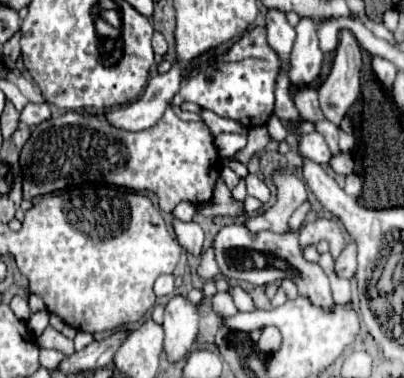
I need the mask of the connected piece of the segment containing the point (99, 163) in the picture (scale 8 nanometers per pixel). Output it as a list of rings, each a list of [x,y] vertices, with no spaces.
[[[167,107],[159,123],[135,135],[107,125],[99,115],[69,111],[47,119],[31,131],[21,151],[21,169],[25,199],[75,187],[79,181],[105,181],[135,191],[153,191],[159,197],[159,207],[171,213],[182,201],[194,205],[209,201],[223,163],[207,125],[181,121],[173,107]]]

